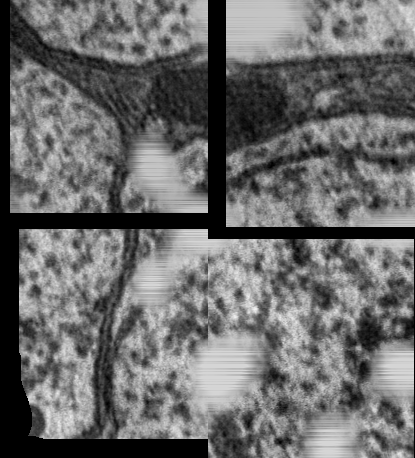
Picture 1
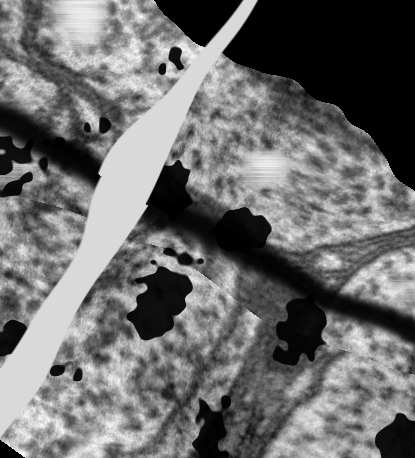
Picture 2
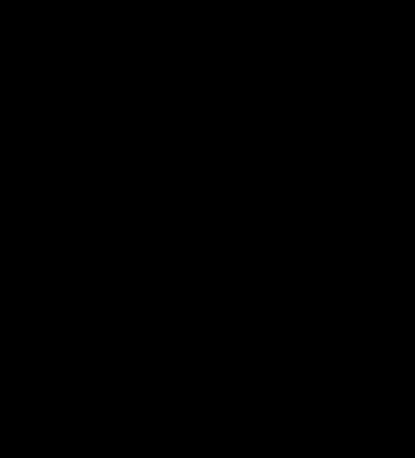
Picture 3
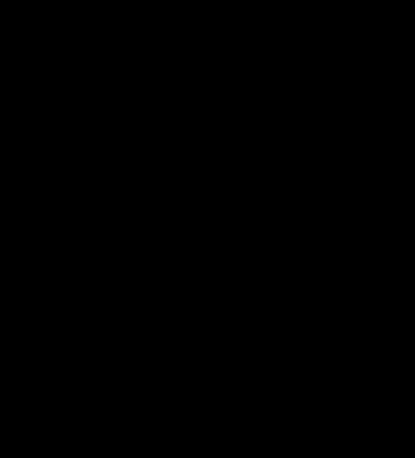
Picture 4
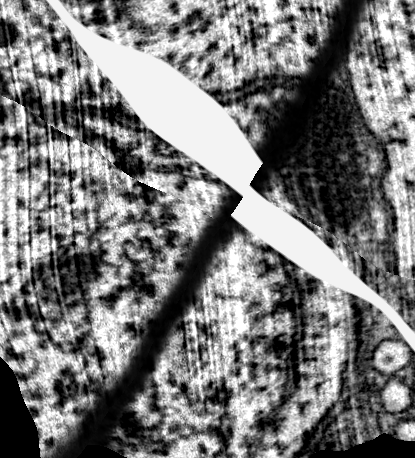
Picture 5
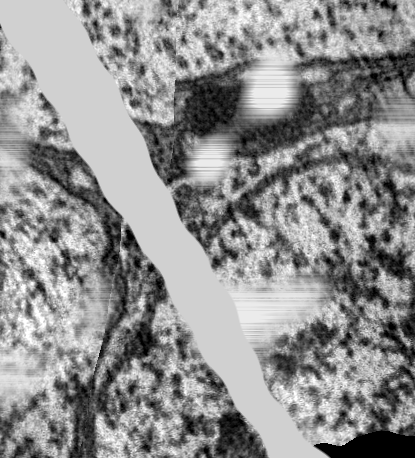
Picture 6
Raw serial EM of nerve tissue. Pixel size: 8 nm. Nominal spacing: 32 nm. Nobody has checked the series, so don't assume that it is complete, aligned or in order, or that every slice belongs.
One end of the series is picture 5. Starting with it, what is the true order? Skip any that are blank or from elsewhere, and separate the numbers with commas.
5, 2, 6, 1

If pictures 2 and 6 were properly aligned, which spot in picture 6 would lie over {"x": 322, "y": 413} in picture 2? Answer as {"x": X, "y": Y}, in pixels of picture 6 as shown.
{"x": 323, "y": 43}

